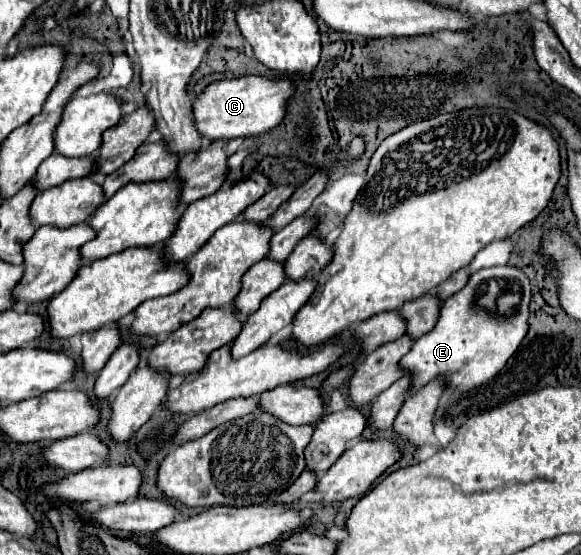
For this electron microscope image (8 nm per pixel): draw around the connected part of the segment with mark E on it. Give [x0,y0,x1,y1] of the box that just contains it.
[400,266,530,394]

